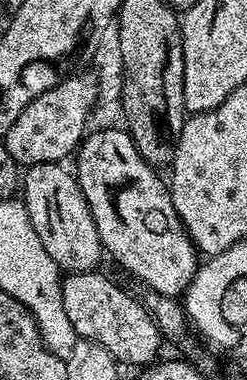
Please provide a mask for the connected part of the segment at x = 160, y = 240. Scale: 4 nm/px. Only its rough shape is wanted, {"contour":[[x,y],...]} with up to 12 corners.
{"contour":[[123,127],[89,131],[74,175],[103,251],[179,297],[198,253]]}

